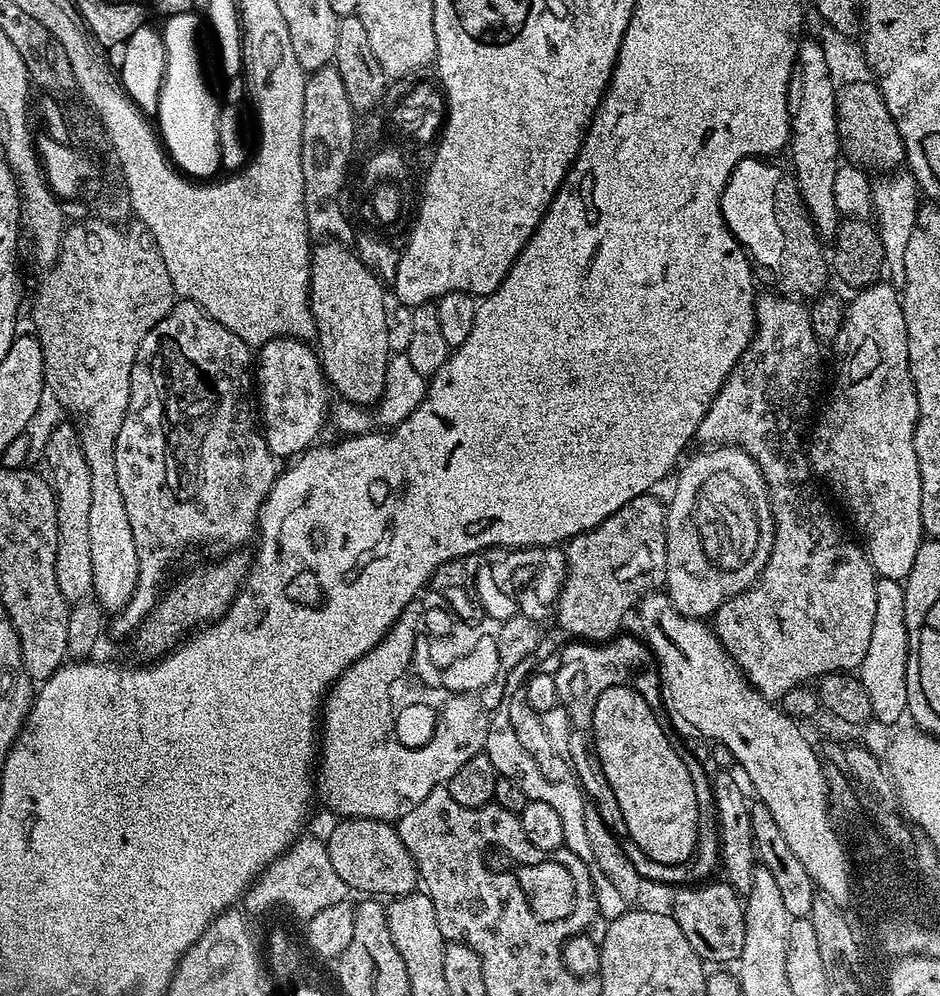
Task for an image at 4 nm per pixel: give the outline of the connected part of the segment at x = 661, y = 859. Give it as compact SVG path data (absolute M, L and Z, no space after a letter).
M625 684L610 686L598 694L590 742L596 747L610 790L618 798L622 818L626 818L626 836L654 863L684 866L696 849L698 798L694 798L694 782L690 782L690 770L686 770L681 749L672 745L660 723L661 717L650 710L638 690Z

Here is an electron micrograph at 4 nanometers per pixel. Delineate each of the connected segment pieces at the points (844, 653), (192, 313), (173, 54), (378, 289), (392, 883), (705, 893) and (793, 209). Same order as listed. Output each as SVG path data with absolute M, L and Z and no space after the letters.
M761 295L756 302L756 333L752 336L750 346L742 354L740 361L734 366L734 370L726 378L722 390L714 398L710 410L706 410L706 418L696 431L696 440L704 446L735 446L743 452L750 454L754 462L762 470L762 476L766 478L768 493L772 496L772 513L774 514L774 546L770 550L770 558L762 570L762 574L742 594L730 598L714 614L714 631L722 642L722 646L734 658L734 662L744 671L745 678L758 689L767 700L774 701L784 689L788 688L800 677L809 673L824 671L825 668L840 668L840 665L848 667L855 664L858 668L862 658L866 658L866 650L870 646L870 630L874 630L874 606L876 605L876 581L878 579L874 566L870 562L867 552L855 539L848 537L846 529L840 525L840 520L828 509L826 501L820 497L818 489L812 485L813 477L810 475L810 465L805 449L800 448L800 431L804 428L804 419L812 408L812 399L816 396L816 387L820 384L820 348L821 341L816 339L814 330L810 326L810 308L807 303L787 295L764 296Z
M177 299L176 305L170 310L170 314L162 322L158 322L151 330L146 334L146 338L142 338L142 346L138 346L138 354L136 355L136 361L134 362L134 370L130 374L130 402L128 403L128 409L126 410L126 418L122 418L122 430L118 430L118 438L116 439L116 445L114 446L114 466L118 470L118 482L121 486L129 486L128 484L136 484L136 504L134 500L134 508L137 513L144 512L144 532L142 528L142 539L139 541L138 547L140 550L140 573L138 574L138 582L136 583L136 589L134 594L130 598L130 602L126 602L126 606L121 612L115 613L114 620L116 620L116 636L120 640L124 640L135 634L136 631L142 626L142 622L147 616L154 610L154 606L159 602L162 593L166 588L166 581L169 579L168 567L183 554L187 548L192 548L195 544L221 544L224 550L236 550L248 539L255 537L258 532L258 521L260 518L260 507L264 504L264 499L270 494L270 490L274 486L278 475L278 464L277 457L272 455L268 444L264 440L264 433L261 425L258 423L258 412L254 407L254 352L253 349L246 343L242 342L242 338L238 338L238 334L234 334L230 330L226 330L226 326L222 326L218 322L214 322L214 318L210 318L204 314L202 306L198 306L194 302L189 300Z
M191 10L167 17L161 29L167 58L161 92L156 96L158 118L156 126L169 159L186 176L208 180L221 171L219 120L222 109L206 78L203 17Z
M320 242L320 244L311 249L310 259L312 261L312 277L308 283L308 305L312 311L312 317L316 323L315 343L318 345L318 355L320 357L320 366L324 369L324 375L327 376L329 385L334 389L337 397L349 400L352 404L365 406L375 406L384 394L384 383L386 382L387 364L390 357L388 350L388 312L384 309L384 288L385 285L381 279L372 272L370 268L364 265L356 252L351 247L343 248L340 242Z
M353 816L336 823L340 824L334 825L332 833L326 836L330 866L334 866L338 878L346 882L349 890L353 893L364 892L360 894L372 898L409 896L411 892L417 891L416 860L410 850L406 850L402 838L389 821Z
M696 882L692 888L677 887L672 894L672 911L670 915L682 926L682 934L694 946L694 954L698 954L701 960L711 962L716 966L728 966L728 963L739 961L742 954L742 946L746 943L746 922L744 921L744 901L741 893L735 892L726 882L712 884L713 882Z
M747 156L734 166L730 178L720 195L720 213L724 225L734 234L736 241L748 253L753 265L769 268L776 275L776 280L781 284L785 293L796 298L815 298L825 291L830 280L830 260L826 255L826 248L818 241L816 227L808 216L804 200L800 197L798 182L795 175L787 167L779 168L767 159L758 156Z

